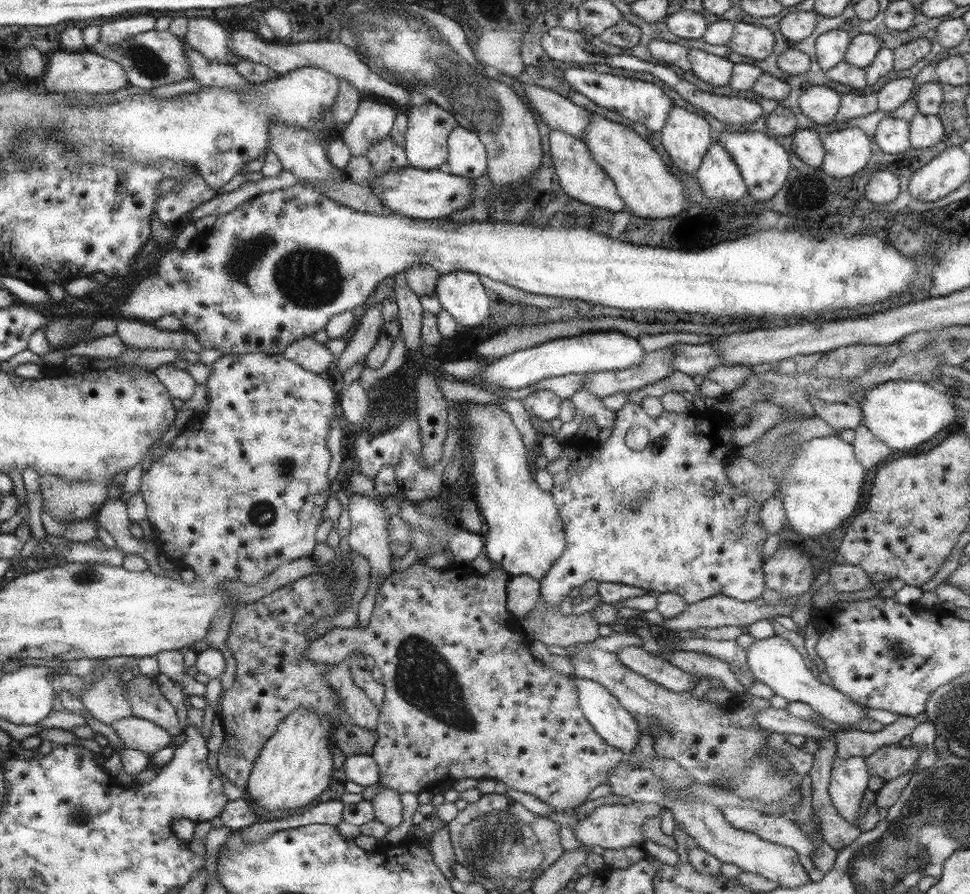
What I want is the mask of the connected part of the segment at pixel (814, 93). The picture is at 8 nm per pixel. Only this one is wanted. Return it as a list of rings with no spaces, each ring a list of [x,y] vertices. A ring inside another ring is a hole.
[[[810,87],[799,97],[799,106],[802,114],[816,125],[830,125],[841,109],[841,94],[829,87]]]

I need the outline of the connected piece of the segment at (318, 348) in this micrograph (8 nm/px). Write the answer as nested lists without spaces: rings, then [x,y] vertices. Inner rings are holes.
[[[312,336],[299,338],[287,348],[283,355],[287,359],[293,359],[306,370],[318,374],[327,372],[330,362],[335,360],[330,350],[316,342]]]

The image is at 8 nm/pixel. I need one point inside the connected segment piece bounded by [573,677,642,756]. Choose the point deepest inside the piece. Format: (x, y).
(610, 719)

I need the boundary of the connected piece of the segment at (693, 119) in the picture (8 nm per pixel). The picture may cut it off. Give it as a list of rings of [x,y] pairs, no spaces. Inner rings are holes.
[[[674,106],[655,143],[665,149],[678,170],[696,175],[712,145],[710,124],[696,114]]]

